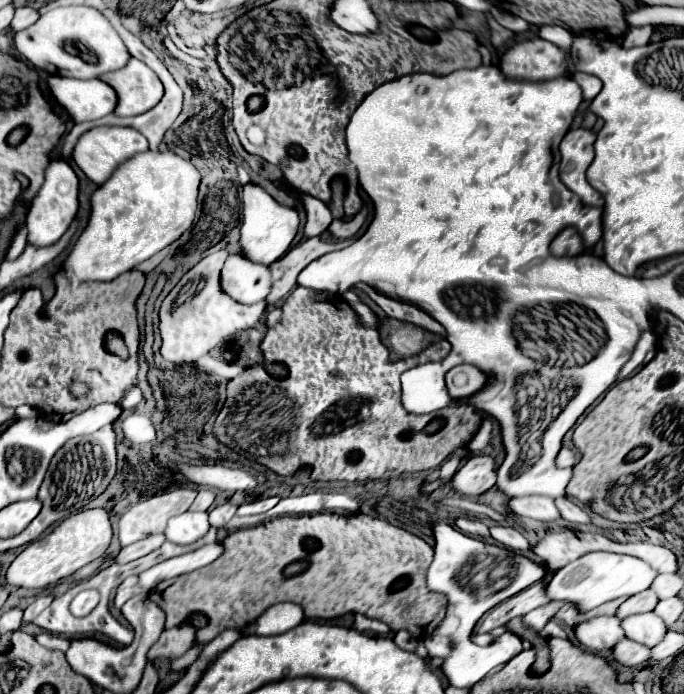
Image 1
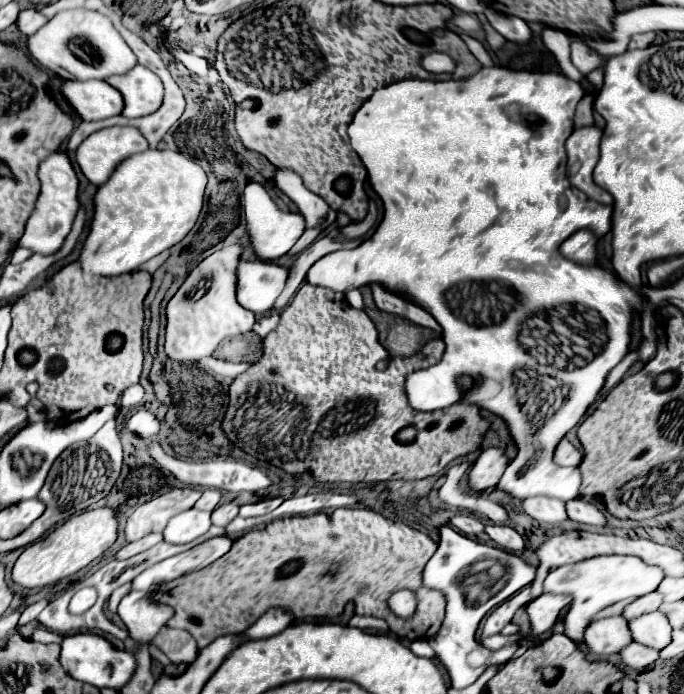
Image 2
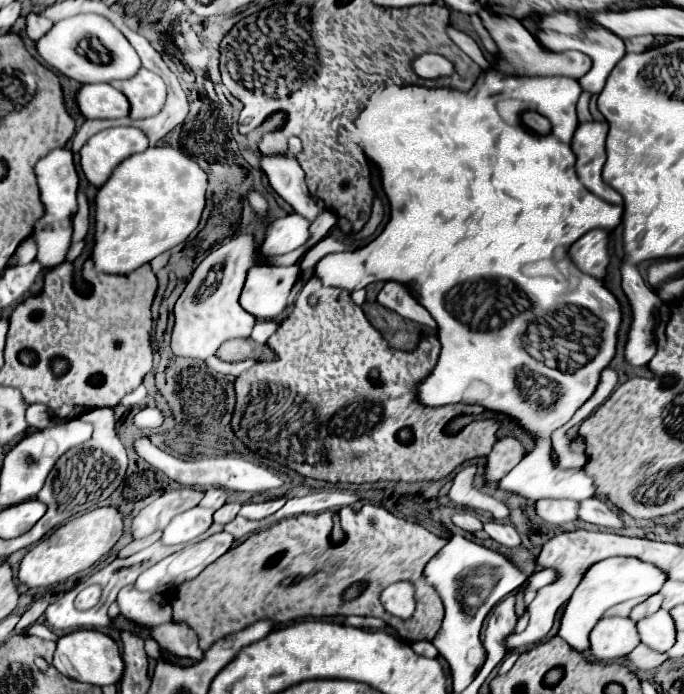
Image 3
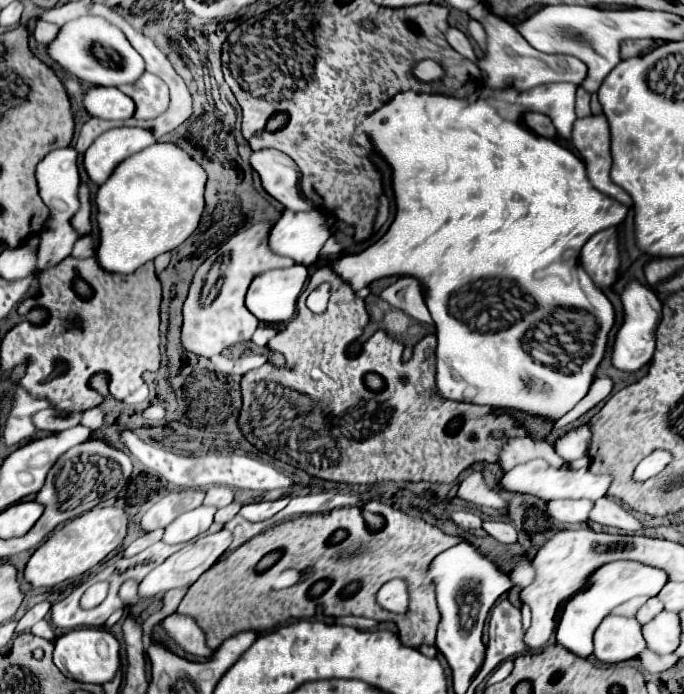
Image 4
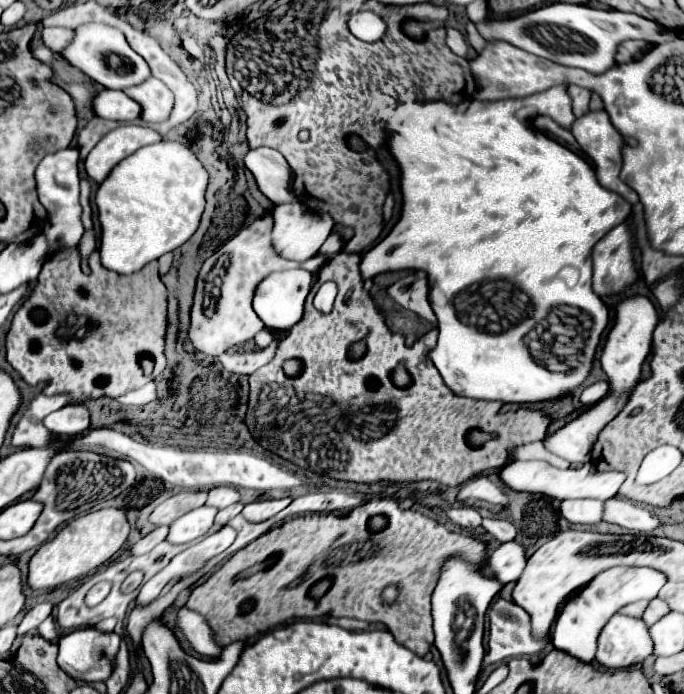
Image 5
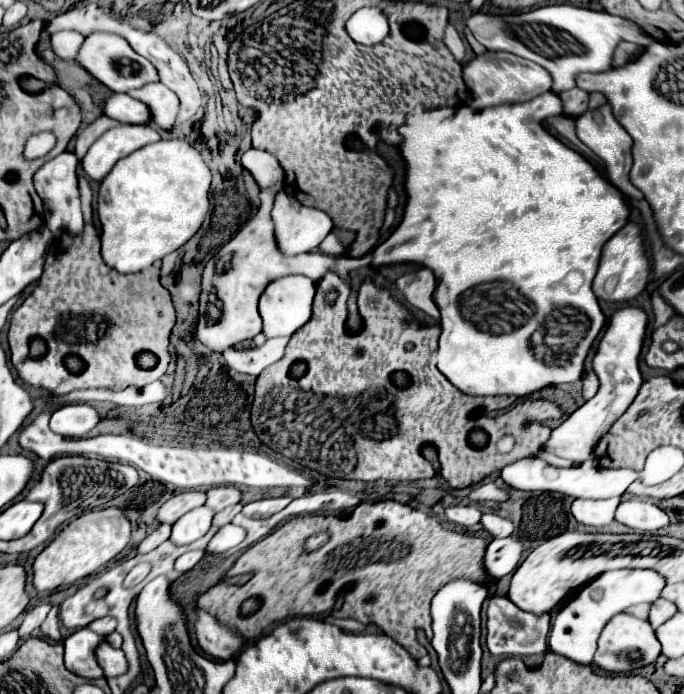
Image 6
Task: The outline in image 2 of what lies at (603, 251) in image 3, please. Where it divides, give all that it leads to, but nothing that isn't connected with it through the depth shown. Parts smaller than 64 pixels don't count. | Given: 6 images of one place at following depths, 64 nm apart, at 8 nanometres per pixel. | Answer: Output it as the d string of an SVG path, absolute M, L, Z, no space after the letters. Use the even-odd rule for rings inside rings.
M580 230L576 236L570 236L562 246L560 252L582 266L598 266L598 236L592 230Z

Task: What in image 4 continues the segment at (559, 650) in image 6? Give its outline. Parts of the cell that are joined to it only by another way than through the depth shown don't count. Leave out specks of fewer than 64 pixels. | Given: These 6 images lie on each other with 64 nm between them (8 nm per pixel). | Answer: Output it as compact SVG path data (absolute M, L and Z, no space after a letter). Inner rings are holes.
M610 562L602 568L598 568L588 584L576 594L576 610L570 610L570 624L562 624L560 618L560 626L556 628L556 642L560 646L564 646L566 650L570 650L572 654L580 656L580 658L588 658L594 652L594 644L592 644L592 636L596 632L596 628L600 626L600 622L620 604L644 596L644 598L652 598L656 596L662 586L666 584L666 572L664 570L656 570L652 566L646 564L638 564L638 562Z

